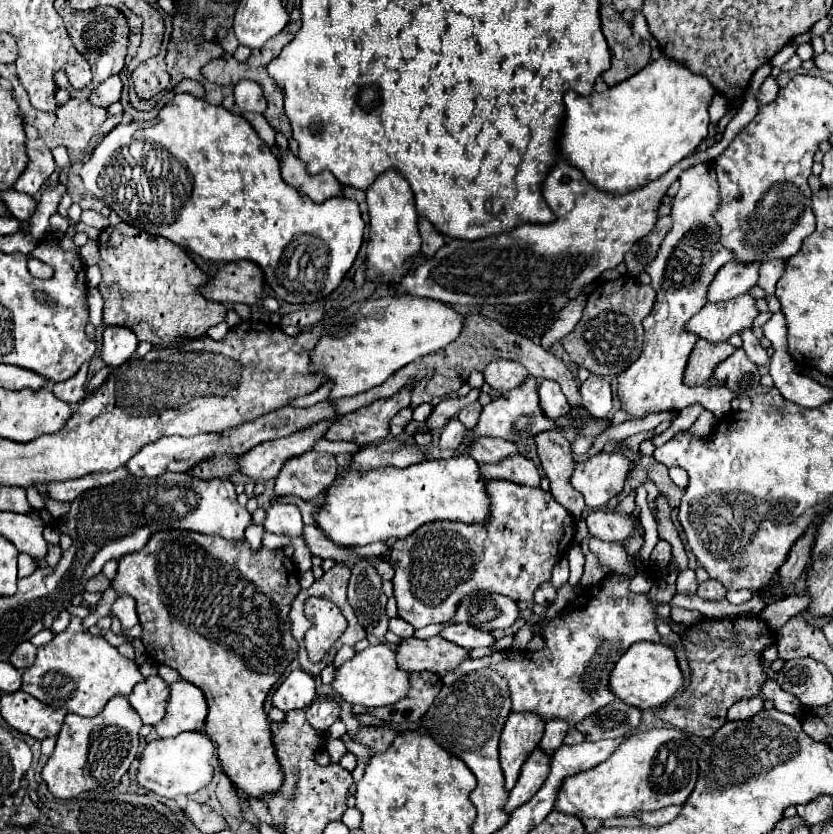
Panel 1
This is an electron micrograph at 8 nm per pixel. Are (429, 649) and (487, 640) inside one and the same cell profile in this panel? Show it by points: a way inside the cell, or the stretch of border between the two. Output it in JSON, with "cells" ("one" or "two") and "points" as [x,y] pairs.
{"cells":"two","points":[[439,635],[458,646],[462,646],[462,648],[471,650]]}

